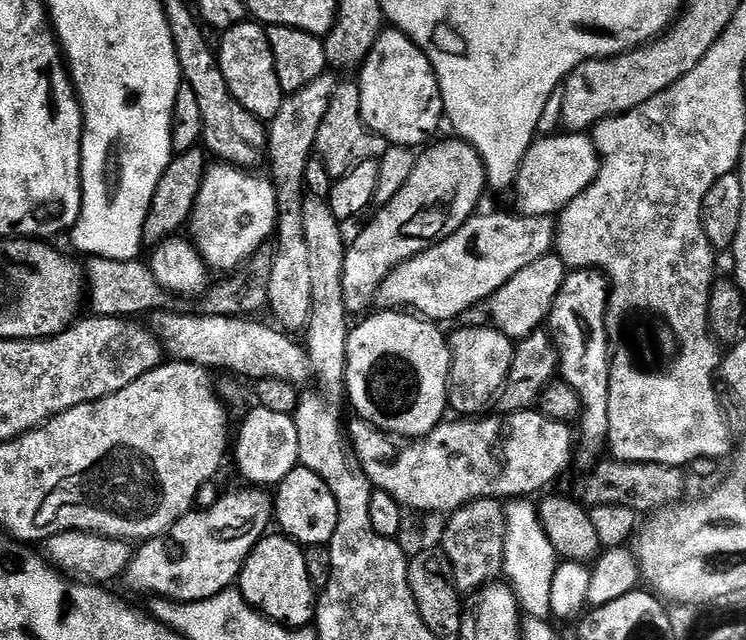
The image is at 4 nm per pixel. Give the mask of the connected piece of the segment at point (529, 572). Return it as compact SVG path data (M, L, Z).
M517 498L509 500L503 505L504 513L504 529L502 535L502 555L501 569L506 574L505 579L508 581L509 587L516 596L516 600L520 604L521 611L528 616L540 616L549 613L549 596L551 582L558 565L558 557L556 551L550 544L548 535L545 534L544 525L539 520L539 511L533 501L526 498Z

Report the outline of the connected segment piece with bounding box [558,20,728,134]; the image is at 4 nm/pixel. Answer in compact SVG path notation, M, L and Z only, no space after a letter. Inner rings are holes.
M686 20L684 28L676 29L668 44L648 42L648 52L640 47L633 48L628 52L628 60L620 55L616 56L616 64L611 64L607 58L583 60L564 78L558 96L562 100L561 125L569 133L580 134L606 116L618 116L621 112L642 106L642 102L654 98L669 85L690 74L690 70L694 70L694 66L698 66L701 58L708 53L710 46L714 46L727 24L724 20Z

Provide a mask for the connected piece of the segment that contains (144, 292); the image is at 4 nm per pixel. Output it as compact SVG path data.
M95 256L89 257L86 262L84 273L88 302L92 304L95 315L134 318L147 311L149 314L165 311L173 305L171 293L160 286L151 269L139 259L116 260Z

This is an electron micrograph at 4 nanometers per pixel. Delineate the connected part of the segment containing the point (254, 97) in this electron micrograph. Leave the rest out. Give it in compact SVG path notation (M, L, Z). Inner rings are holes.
M259 22L236 24L223 33L218 44L220 73L226 78L226 86L230 86L230 94L250 114L259 120L271 122L282 106L285 93L278 82L278 74L274 70L274 54L270 50L270 42L265 25Z

